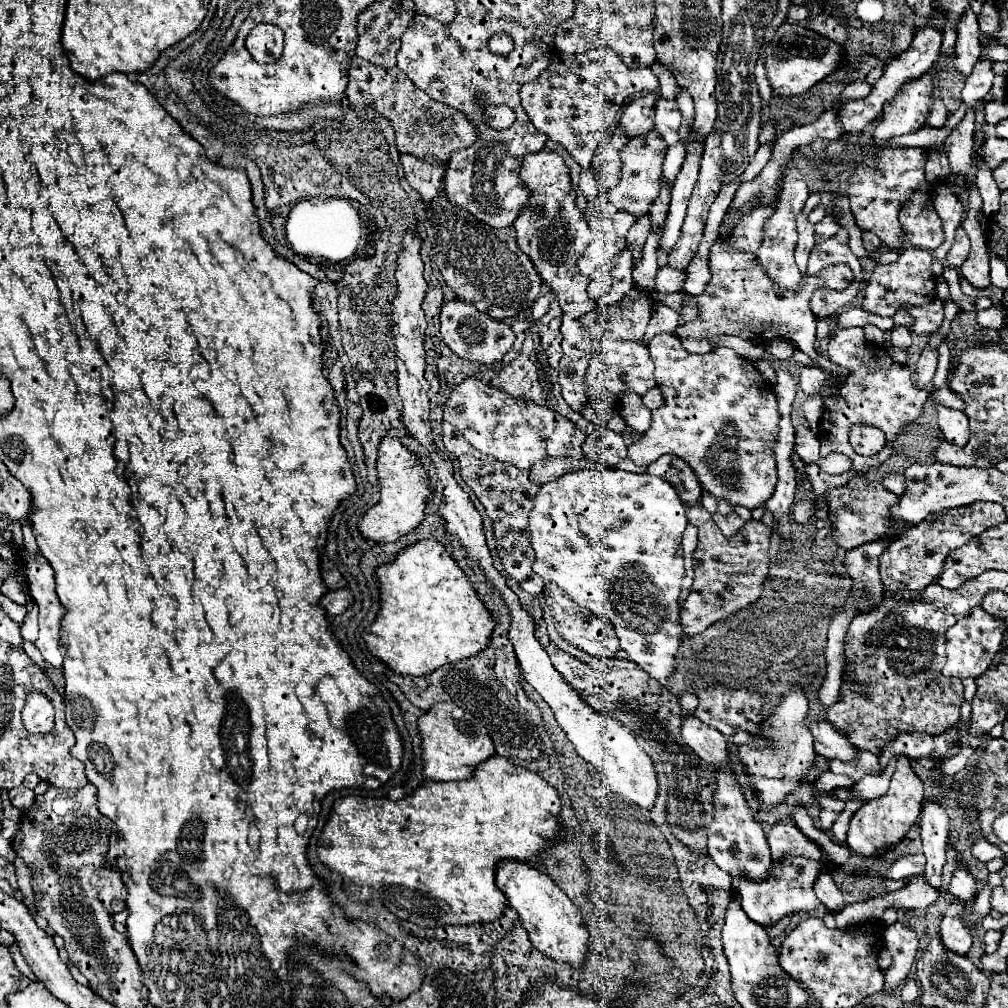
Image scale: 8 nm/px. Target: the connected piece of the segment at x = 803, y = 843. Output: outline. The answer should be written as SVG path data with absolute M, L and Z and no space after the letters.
M786 818L786 820L780 820L772 826L768 826L768 834L766 834L766 840L770 844L770 850L772 850L772 858L774 860L780 860L782 856L786 854L792 854L792 856L808 856L808 858L814 858L814 860L820 860L824 858L824 850L814 842L810 840L796 824L794 820Z

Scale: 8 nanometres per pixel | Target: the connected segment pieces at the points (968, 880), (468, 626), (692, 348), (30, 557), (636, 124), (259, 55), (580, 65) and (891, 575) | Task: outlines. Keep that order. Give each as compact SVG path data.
M954 872L954 878L950 882L950 894L954 894L960 902L972 902L978 892L978 880L974 880L968 872Z
M418 540L406 546L404 550L400 550L400 554L396 554L394 560L378 566L376 576L380 590L380 612L362 638L368 650L384 664L388 664L388 668L392 668L394 672L404 676L422 676L448 662L470 658L488 646L496 622L482 606L466 574L458 568L458 564L440 542Z
M720 240L710 248L710 270L712 278L706 290L696 296L700 318L686 322L676 328L676 336L682 340L682 346L694 354L706 354L712 350L712 338L718 334L732 334L756 344L770 342L774 338L786 338L796 344L798 350L816 358L816 322L814 312L810 312L810 296L816 288L836 288L844 290L852 282L852 270L844 264L828 266L820 276L808 278L802 282L800 292L788 292L778 288L760 266L758 258L750 252L730 250Z
M12 542L12 546L16 548L16 554L18 554L18 562L20 562L20 568L22 568L22 574L26 578L26 584L28 584L28 592L30 592L30 598L38 604L38 622L40 622L40 634L38 634L38 640L34 642L34 646L40 650L40 654L44 656L44 660L48 664L52 664L54 668L62 670L62 662L64 662L64 654L66 654L66 646L60 642L60 636L62 636L62 616L66 614L66 610L62 608L56 592L54 592L54 572L48 564L48 560L42 556L42 554L32 554L28 552L28 548L22 544L22 546L16 546Z
M646 94L628 104L620 120L620 128L624 130L626 138L646 134L654 128L654 102L656 94Z
M258 24L246 36L246 50L258 64L274 64L284 50L284 32L272 24Z
M610 48L588 50L584 54L554 52L550 60L552 62L546 72L542 72L534 82L522 86L522 108L540 132L544 132L552 142L562 144L580 168L586 170L598 144L611 140L610 134L614 134L619 124L616 116L620 106L636 92L658 92L660 82L650 68L628 70Z
M974 502L968 506L958 506L950 510L942 510L932 514L930 518L918 522L914 528L906 530L906 534L898 536L880 558L880 576L886 590L922 590L924 586L932 584L934 578L940 576L942 564L946 556L966 544L972 536L1000 524L1006 520L1004 508L995 502Z

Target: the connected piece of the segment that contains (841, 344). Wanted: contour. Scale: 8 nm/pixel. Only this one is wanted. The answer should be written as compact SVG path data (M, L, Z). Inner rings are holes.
M834 328L830 338L828 338L828 348L826 348L828 358L850 370L850 374L846 378L840 378L840 382L832 382L830 386L838 386L838 396L830 398L828 390L822 392L824 396L824 413L820 428L824 429L820 434L821 439L821 455L826 456L830 452L840 452L846 454L852 460L852 468L844 474L836 474L830 476L824 470L820 470L818 464L808 464L806 466L806 474L812 480L812 488L816 494L816 500L824 500L826 490L844 486L852 476L856 476L858 472L868 472L870 468L882 464L890 454L892 454L892 446L894 446L894 438L898 434L898 430L902 430L904 424L916 420L922 414L924 402L928 400L926 392L920 392L914 388L912 380L910 380L910 370L908 366L898 366L890 360L888 352L882 346L876 346L872 342L868 342L864 338L862 328ZM860 422L868 422L870 426L880 428L886 434L886 446L874 454L874 456L858 456L854 452L854 448L850 446L850 432L856 424ZM837 441L837 442L834 442Z

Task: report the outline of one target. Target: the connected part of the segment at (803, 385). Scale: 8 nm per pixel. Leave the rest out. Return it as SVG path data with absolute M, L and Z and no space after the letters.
M804 366L801 369L798 386L806 396L816 396L827 381L827 374L818 367Z

